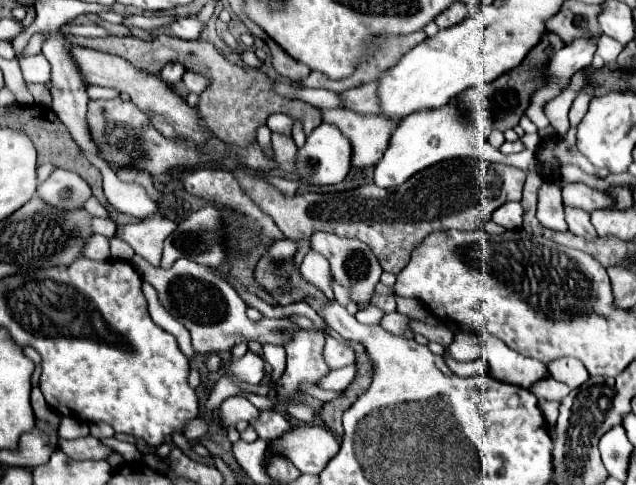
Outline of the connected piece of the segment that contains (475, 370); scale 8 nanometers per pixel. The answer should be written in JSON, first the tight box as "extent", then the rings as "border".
{"extent":[443,353,489,377],"border":[[[445,353],[443,357],[445,357],[447,365],[449,365],[457,375],[461,375],[461,377],[469,377],[469,375],[487,375],[487,373],[489,373],[489,363],[487,363],[487,359],[485,359],[483,355],[477,357],[477,359],[473,359],[473,361],[467,361],[467,363],[459,363],[459,361],[451,359],[447,353]]]}

